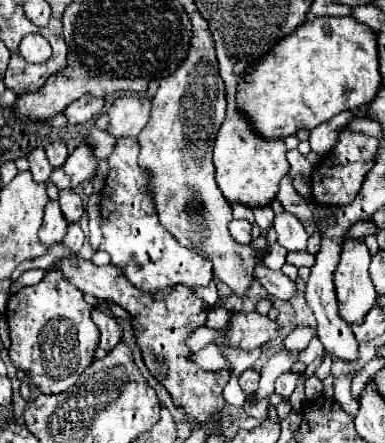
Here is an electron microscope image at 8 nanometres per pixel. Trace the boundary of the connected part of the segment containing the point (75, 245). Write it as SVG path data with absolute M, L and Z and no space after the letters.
M77 223L69 225L69 229L67 229L67 235L65 235L65 241L63 241L63 245L65 245L67 249L71 249L71 251L77 255L77 253L81 251L81 247L83 247L83 241L85 241L85 235L83 235L81 227L79 227Z

